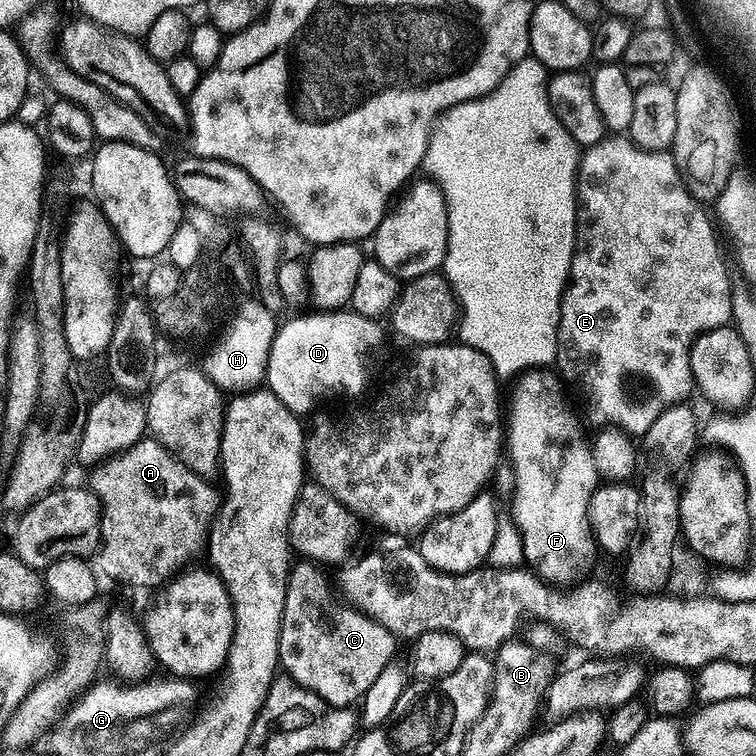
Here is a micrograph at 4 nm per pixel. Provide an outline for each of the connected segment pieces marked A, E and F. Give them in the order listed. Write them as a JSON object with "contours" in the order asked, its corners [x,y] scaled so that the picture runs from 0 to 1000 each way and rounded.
{"contours":[[[[188,581],[164,598],[152,599],[143,607],[134,608],[120,624],[119,647],[132,665],[130,751],[136,761],[139,757],[146,766],[155,767],[159,772],[210,779],[271,729],[275,701],[280,697],[288,676],[287,647],[284,651],[271,631],[249,620],[210,582]]],[[[810,177],[790,190],[776,192],[767,208],[765,229],[765,321],[757,337],[754,374],[746,382],[741,401],[741,435],[735,460],[735,481],[747,499],[758,497],[772,512],[780,533],[788,538],[791,549],[806,562],[825,567],[837,579],[851,578],[865,563],[870,548],[876,548],[892,534],[909,530],[918,519],[913,468],[915,454],[930,439],[956,434],[967,425],[967,368],[966,354],[958,351],[947,307],[942,303],[943,287],[931,282],[933,271],[917,259],[894,217],[888,200],[854,201],[825,177]]],[[[701,489],[696,492],[688,501],[688,509],[683,513],[683,520],[677,524],[677,557],[669,561],[669,593],[677,597],[677,619],[683,623],[683,652],[677,656],[675,673],[677,687],[680,687],[693,713],[693,739],[708,754],[709,759],[718,766],[731,770],[738,775],[751,775],[758,770],[766,769],[769,765],[776,763],[778,757],[783,751],[783,745],[791,737],[791,726],[788,724],[788,713],[783,709],[783,701],[778,697],[778,671],[780,669],[780,659],[786,653],[786,648],[795,639],[796,631],[788,624],[786,616],[786,606],[783,604],[783,594],[780,591],[779,578],[772,578],[772,566],[767,562],[765,552],[757,546],[757,540],[751,536],[751,529],[746,525],[746,513],[741,509],[742,499],[739,496],[729,497],[725,489]]]]}

